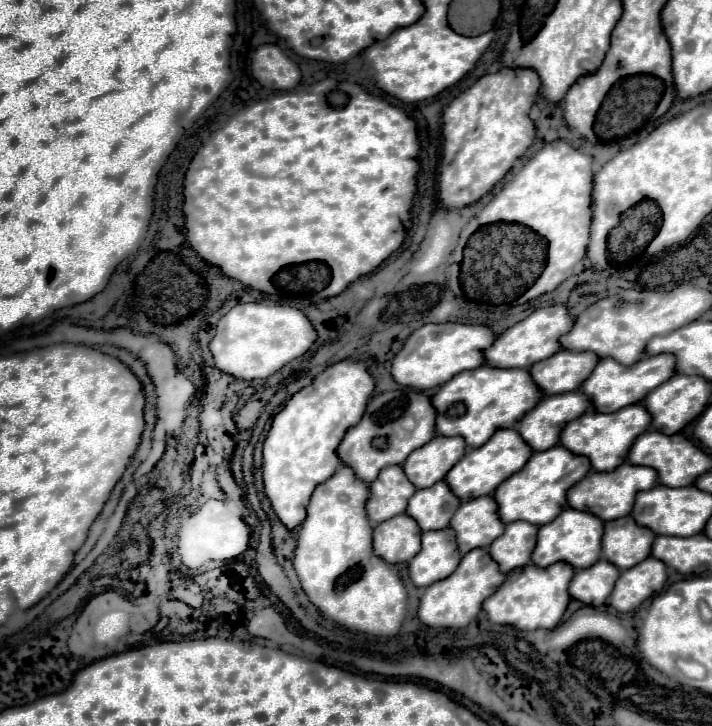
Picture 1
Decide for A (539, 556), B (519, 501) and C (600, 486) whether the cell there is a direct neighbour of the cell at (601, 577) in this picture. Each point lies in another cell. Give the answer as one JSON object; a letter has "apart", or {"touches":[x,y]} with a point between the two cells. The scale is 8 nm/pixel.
{"A":{"touches":[588,566]},"B":"apart","C":"apart"}

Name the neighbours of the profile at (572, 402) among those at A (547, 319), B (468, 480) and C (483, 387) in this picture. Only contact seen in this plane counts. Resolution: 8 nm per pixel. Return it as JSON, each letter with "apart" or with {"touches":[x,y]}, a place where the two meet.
{"A":"apart","B":{"touches":[523,440]},"C":{"touches":[528,411]}}

